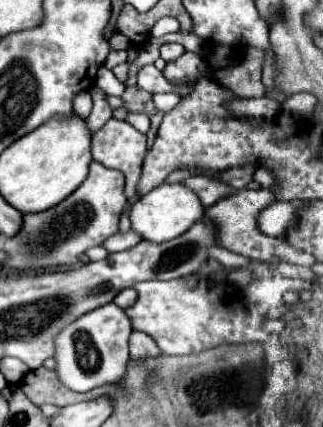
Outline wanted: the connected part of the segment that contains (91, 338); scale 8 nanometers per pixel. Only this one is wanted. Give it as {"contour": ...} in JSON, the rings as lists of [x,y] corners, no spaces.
{"contour":[[[115,303],[101,305],[91,313],[81,315],[79,319],[65,325],[55,335],[55,373],[59,381],[77,391],[85,393],[101,385],[119,385],[127,373],[129,349],[127,341],[131,335],[129,317]]]}

